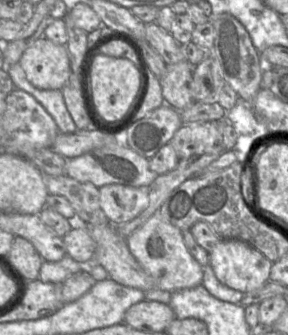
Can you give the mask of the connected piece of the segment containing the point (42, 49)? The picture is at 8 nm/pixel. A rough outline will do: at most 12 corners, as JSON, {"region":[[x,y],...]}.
{"region":[[40,37],[19,62],[42,90],[71,75],[66,45]]}

